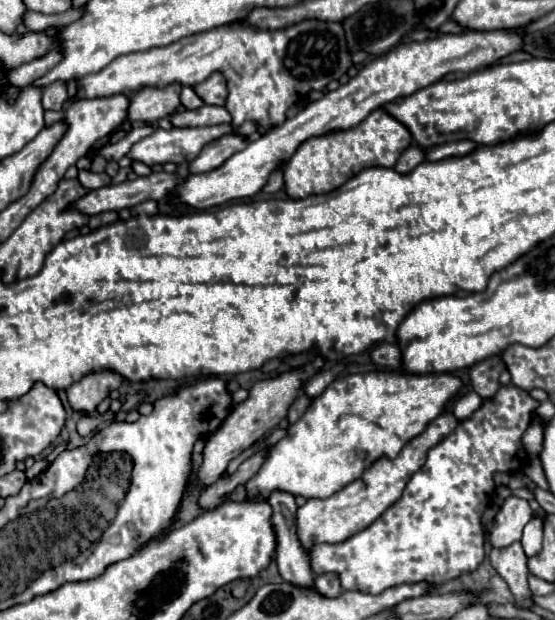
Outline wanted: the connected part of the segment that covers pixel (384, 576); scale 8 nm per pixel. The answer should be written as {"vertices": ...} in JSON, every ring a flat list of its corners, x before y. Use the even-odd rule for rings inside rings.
{"vertices":[[515,385,499,387,499,391,491,399,483,399,483,405,471,417,459,421,455,431,427,453,425,465,411,477,401,499,395,501,379,519,341,543,313,545,309,551,313,573,335,573,341,579,343,591,361,591,369,595,379,595,381,591,403,583,425,581,429,585,443,585,455,577,461,577,463,573,473,573,485,559,485,531,481,525,481,515,485,513,489,499,495,491,493,475,511,475,523,469,523,463,527,461,527,451,521,439,537,407,539,401,533,399,527,391]]}

